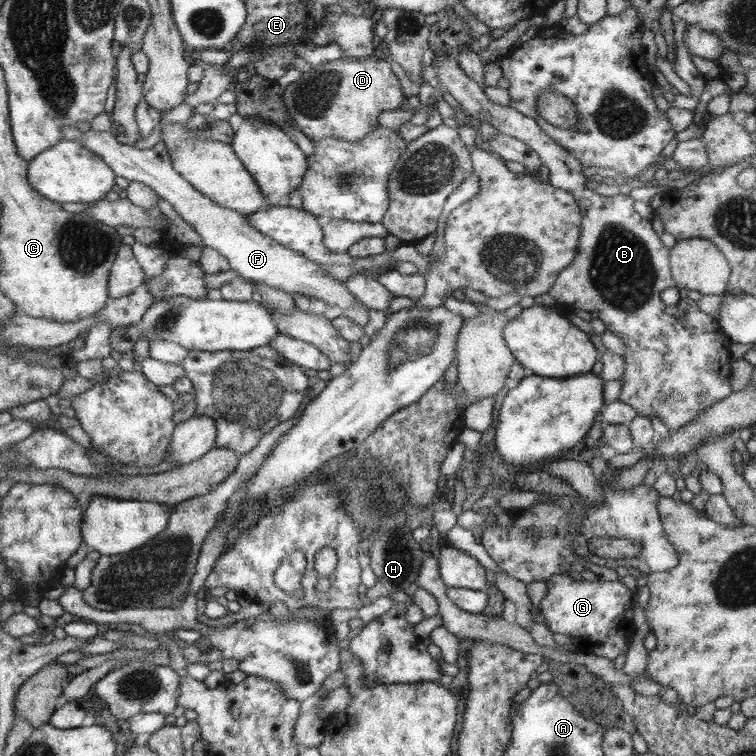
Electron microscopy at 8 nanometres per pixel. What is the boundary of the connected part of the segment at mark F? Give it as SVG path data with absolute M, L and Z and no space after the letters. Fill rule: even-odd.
M90 129L82 132L77 141L84 148L91 149L92 152L103 157L122 178L130 182L147 184L148 187L155 189L159 196L166 199L178 215L192 226L192 229L200 236L203 246L216 250L224 256L228 260L230 269L236 271L240 277L278 288L291 296L302 295L322 300L328 307L340 307L343 313L358 302L352 297L344 282L330 276L322 266L307 260L302 253L295 252L294 249L287 248L254 229L249 222L248 215L224 208L203 192L196 190L196 187L176 172L174 161L168 155L162 138L150 149L138 149L134 145L121 143L112 130Z

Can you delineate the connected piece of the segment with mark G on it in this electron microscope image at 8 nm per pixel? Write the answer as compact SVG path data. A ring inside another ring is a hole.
M568 573L552 575L546 581L547 594L542 598L539 605L539 612L546 617L546 625L553 632L566 634L583 648L600 646L600 656L616 660L620 654L628 650L628 640L633 638L636 630L630 630L634 608L634 591L628 590L622 581L588 581L586 579L575 580Z

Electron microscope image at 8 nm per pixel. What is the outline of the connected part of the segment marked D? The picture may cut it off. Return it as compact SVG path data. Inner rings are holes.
M387 56L344 57L308 67L300 79L283 88L282 100L294 125L313 143L328 137L342 141L367 138L385 110L400 109L406 96Z

